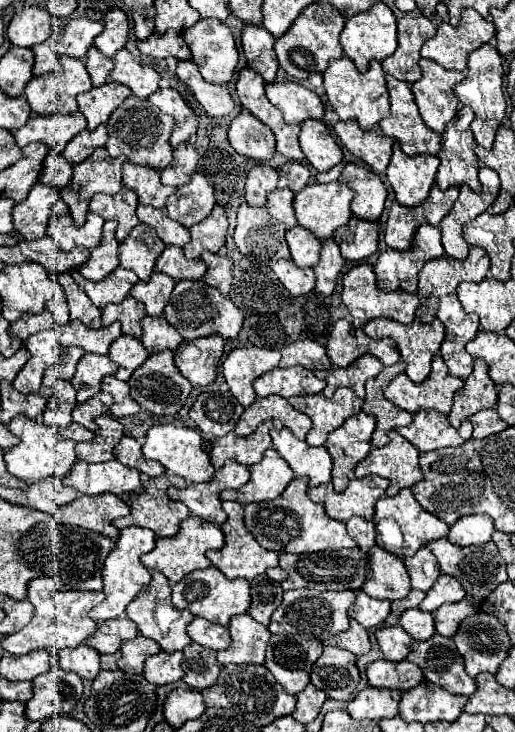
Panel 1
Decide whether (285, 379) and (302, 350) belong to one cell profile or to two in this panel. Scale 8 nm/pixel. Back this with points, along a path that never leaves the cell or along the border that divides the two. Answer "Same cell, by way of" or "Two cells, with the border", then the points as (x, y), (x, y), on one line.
Two cells, with the border (279, 367), (290, 369), (292, 366), (300, 365), (306, 367), (308, 370), (316, 372)

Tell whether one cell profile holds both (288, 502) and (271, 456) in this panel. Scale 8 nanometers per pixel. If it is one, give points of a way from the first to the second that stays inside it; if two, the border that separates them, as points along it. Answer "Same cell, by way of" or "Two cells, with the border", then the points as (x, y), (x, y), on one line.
Two cells, with the border (243, 505), (267, 502), (278, 498), (278, 496), (284, 493), (284, 490), (286, 490), (295, 477)

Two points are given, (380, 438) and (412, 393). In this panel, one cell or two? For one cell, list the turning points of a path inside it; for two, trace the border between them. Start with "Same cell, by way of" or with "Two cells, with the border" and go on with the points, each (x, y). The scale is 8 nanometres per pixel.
Two cells, with the border (405, 373), (401, 373), (397, 378), (394, 378), (394, 381), (384, 390), (384, 396), (392, 404), (398, 406), (398, 408), (407, 410), (413, 415)

